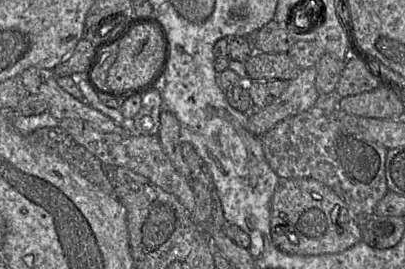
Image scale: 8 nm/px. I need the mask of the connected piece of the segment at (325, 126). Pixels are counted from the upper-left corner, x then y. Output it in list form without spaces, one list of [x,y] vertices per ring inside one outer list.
[[[310,111],[302,112],[280,121],[260,138],[265,158],[280,178],[312,178],[327,185],[345,202],[360,227],[374,216],[376,205],[389,191],[385,174],[388,149],[352,130],[335,119],[332,114],[315,116]]]

